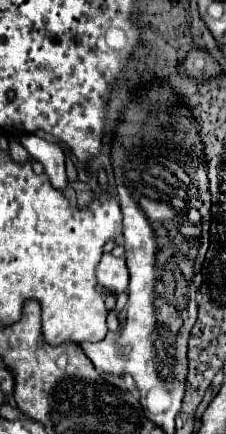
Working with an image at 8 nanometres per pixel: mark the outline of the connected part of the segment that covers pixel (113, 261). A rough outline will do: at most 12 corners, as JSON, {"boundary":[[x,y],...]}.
{"boundary":[[103,254],[97,282],[115,294],[127,292],[125,258]]}

